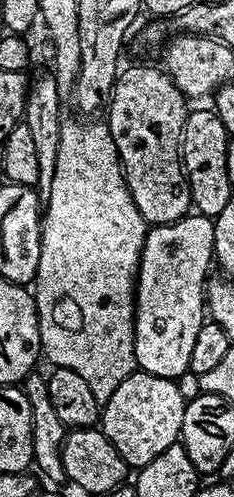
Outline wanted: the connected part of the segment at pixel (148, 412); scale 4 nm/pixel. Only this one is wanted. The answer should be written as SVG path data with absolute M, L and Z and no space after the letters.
M137 369L136 373L126 376L126 380L114 388L114 396L103 403L99 429L103 430L110 444L118 448L118 456L122 456L130 468L150 464L154 456L162 456L166 448L177 445L186 405L180 385L179 381Z

